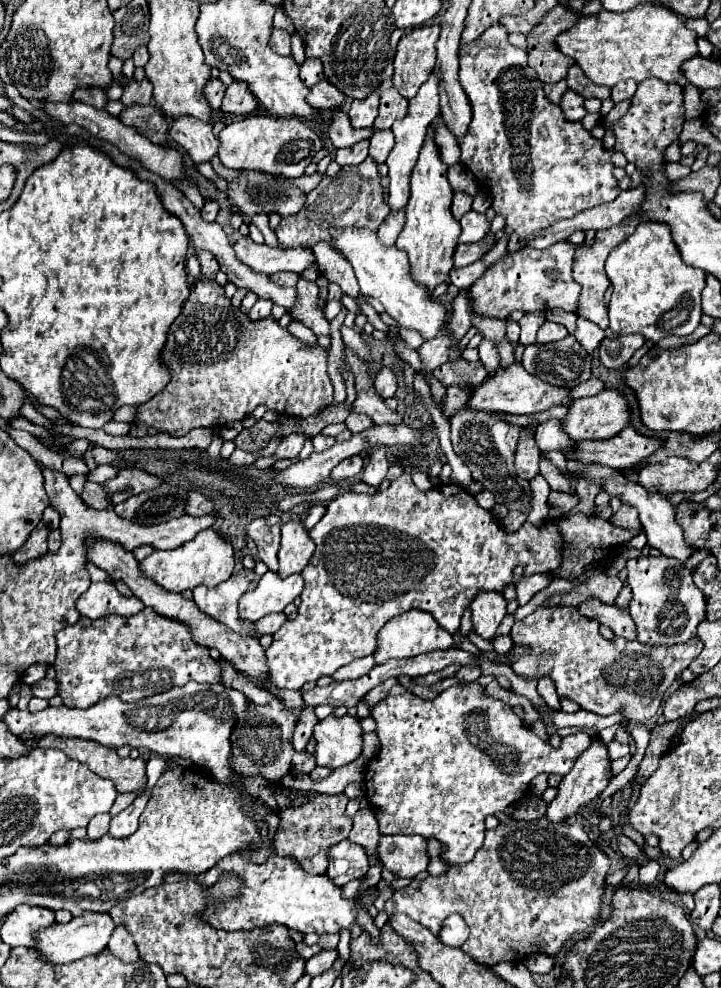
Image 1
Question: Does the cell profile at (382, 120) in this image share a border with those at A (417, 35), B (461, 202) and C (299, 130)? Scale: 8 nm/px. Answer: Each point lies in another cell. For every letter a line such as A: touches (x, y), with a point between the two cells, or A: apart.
A: touches (400, 93)
B: apart
C: apart

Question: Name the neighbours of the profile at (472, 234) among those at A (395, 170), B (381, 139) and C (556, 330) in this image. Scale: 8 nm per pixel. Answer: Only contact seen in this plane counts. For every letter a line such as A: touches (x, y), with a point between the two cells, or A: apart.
A: apart
B: apart
C: apart

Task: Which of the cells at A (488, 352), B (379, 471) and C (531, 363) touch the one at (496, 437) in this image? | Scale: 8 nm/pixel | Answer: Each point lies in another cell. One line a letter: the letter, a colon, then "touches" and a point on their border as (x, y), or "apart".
A: apart
B: apart
C: apart

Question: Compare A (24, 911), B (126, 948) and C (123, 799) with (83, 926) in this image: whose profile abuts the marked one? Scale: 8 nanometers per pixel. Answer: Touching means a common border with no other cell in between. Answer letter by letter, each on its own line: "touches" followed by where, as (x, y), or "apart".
A: touches (39, 930)
B: touches (110, 936)
C: apart

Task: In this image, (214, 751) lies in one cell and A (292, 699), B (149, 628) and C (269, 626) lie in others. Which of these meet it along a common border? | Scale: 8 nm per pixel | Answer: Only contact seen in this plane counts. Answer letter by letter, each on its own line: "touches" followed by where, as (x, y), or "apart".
A: apart
B: touches (141, 698)
C: apart

